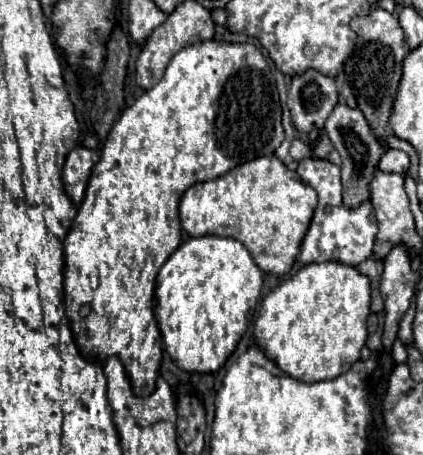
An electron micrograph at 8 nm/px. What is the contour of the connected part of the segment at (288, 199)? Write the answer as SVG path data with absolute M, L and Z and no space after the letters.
M261 156L235 166L233 170L215 180L193 184L181 198L179 218L183 230L189 236L207 236L207 234L231 236L251 252L253 260L263 272L281 276L289 272L289 268L295 262L295 256L299 254L299 244L309 228L315 206L317 206L315 190L303 180L299 180L297 172L291 172L277 156Z

